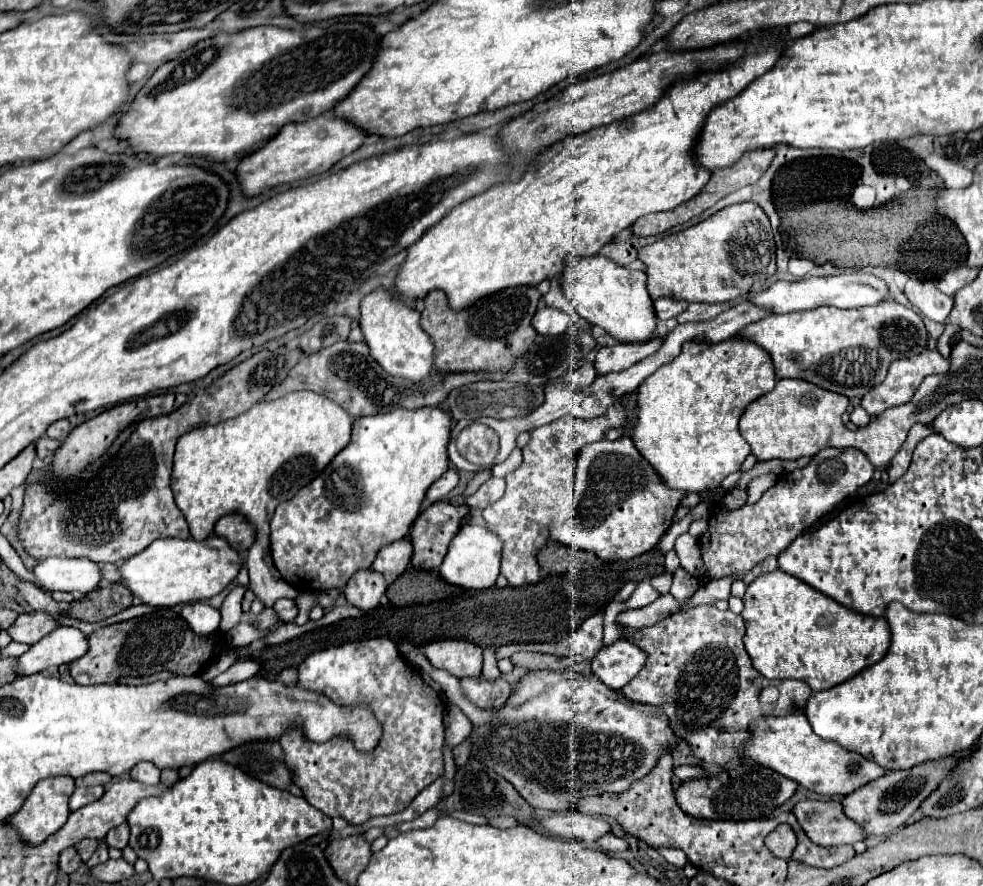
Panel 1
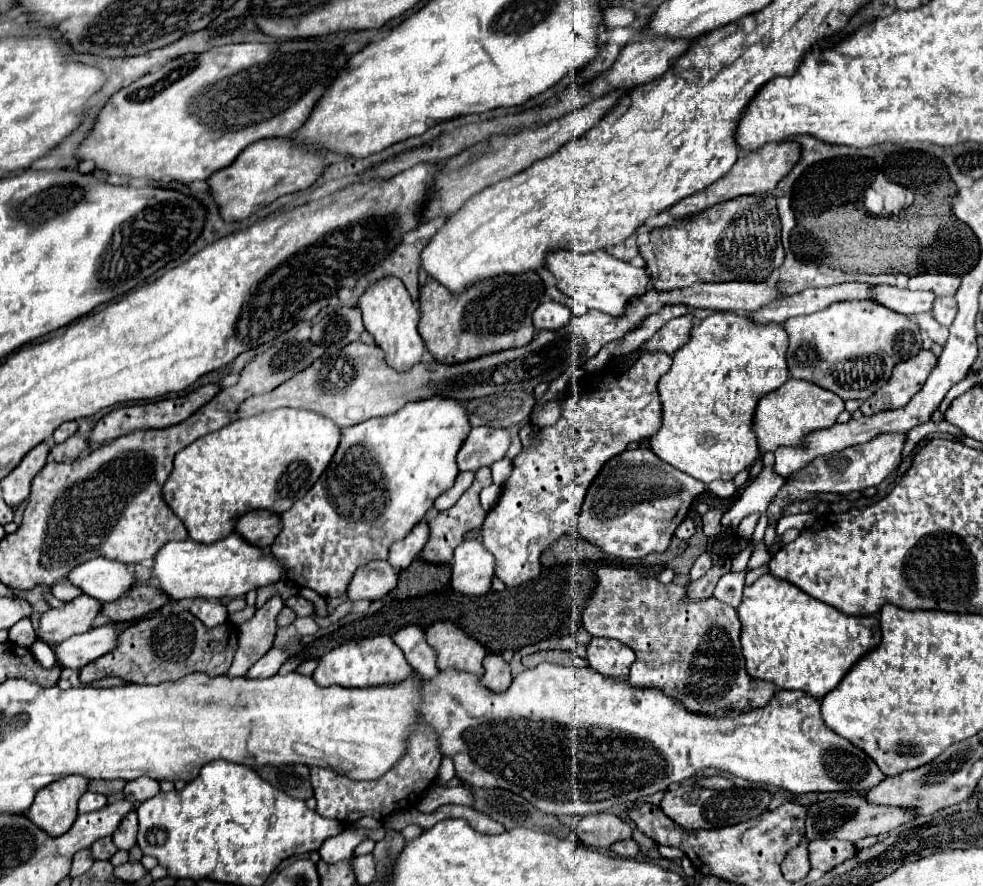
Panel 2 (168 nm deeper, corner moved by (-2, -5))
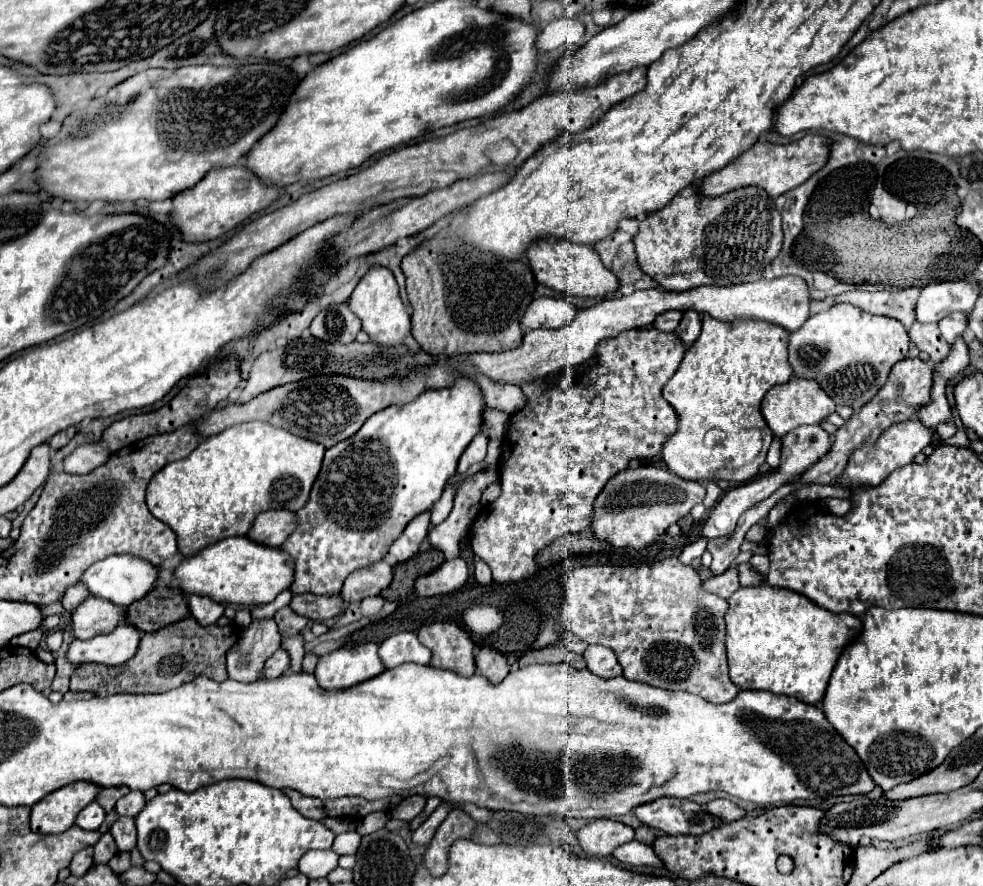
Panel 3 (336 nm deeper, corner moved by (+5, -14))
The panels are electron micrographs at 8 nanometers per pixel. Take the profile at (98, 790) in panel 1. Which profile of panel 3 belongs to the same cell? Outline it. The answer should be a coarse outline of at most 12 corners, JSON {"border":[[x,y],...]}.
{"border":[[88,804],[76,818],[82,830],[98,830],[106,812]]}

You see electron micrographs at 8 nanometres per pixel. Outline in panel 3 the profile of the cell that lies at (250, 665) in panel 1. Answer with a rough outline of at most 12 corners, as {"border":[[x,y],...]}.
{"border":[[284,648],[272,654],[264,666],[264,678],[278,678],[290,666]]}

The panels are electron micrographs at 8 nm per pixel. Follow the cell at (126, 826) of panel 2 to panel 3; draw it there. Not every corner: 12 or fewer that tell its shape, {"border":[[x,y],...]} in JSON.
{"border":[[120,816],[110,828],[120,852],[136,846],[134,818]]}

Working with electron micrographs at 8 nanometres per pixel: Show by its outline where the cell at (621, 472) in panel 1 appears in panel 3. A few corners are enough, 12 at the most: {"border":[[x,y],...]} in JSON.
{"border":[[666,468],[624,470],[600,492],[592,530],[642,550],[704,500]]}

